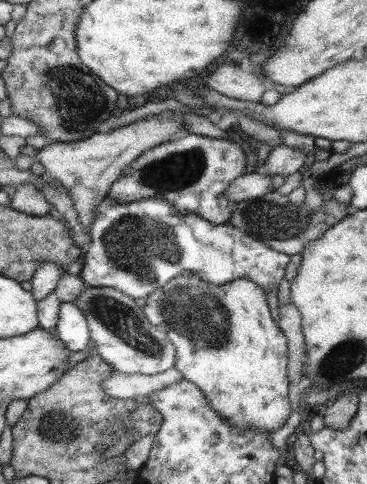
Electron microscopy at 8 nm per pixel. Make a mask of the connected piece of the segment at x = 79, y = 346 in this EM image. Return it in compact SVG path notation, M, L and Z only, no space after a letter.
M72 302L60 304L58 319L52 331L70 352L84 350L90 342L85 316Z

